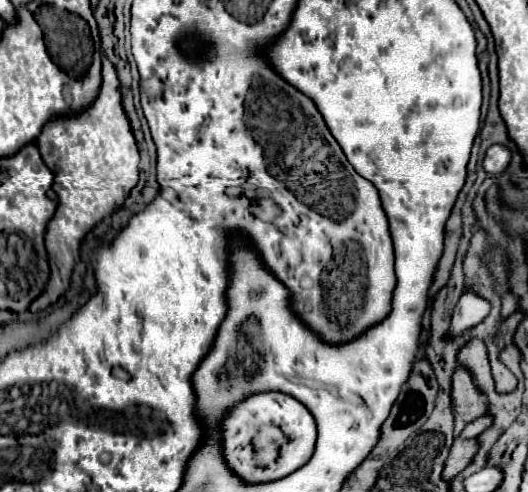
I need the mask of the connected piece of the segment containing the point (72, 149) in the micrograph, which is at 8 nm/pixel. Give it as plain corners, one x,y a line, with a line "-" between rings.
103,57
103,85
97,101
83,115
49,121
37,137
37,147
45,165
55,175
53,189
59,197
57,213
47,225
45,235
45,247
51,263
51,281
47,291
63,293
67,291
73,269
79,261
83,237
107,215
117,211
139,181
139,149
131,133
129,119
121,107
115,67
107,57

